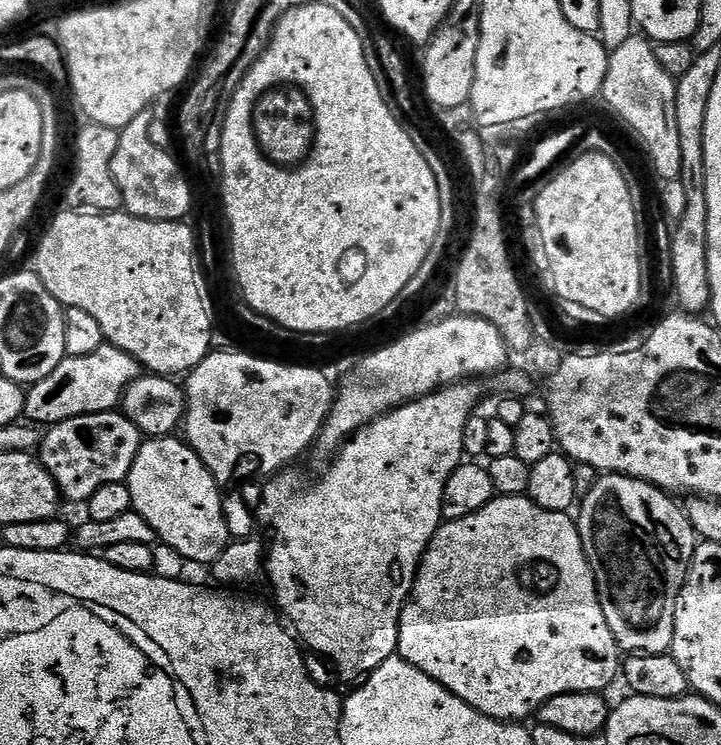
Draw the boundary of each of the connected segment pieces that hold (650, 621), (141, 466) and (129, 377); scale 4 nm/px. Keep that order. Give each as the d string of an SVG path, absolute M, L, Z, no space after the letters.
M604 474L578 504L580 537L596 579L602 614L606 614L616 645L628 654L662 654L672 650L674 610L698 543L687 511L672 500L675 499L664 489L655 488L644 480Z
M161 436L141 443L126 481L132 506L139 516L154 526L157 537L174 546L185 561L210 566L230 542L222 488L196 451L183 439L176 439Z
M107 342L94 350L94 354L65 356L54 374L46 374L42 382L27 389L24 416L33 425L51 426L86 414L111 412L121 407L130 382L137 380L141 374L142 369L136 359Z

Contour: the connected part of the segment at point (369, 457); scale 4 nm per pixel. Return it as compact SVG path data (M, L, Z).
M461 382L458 384L450 384L447 388L439 389L435 392L432 392L428 396L424 396L420 400L411 400L408 404L404 404L400 408L395 408L393 412L388 412L385 416L380 416L378 419L374 421L373 424L366 425L365 428L360 429L360 431L354 433L352 435L351 440L348 441L347 444L344 445L343 448L340 449L339 452L336 453L334 459L331 461L332 464L328 468L328 473L325 474L324 477L321 478L317 484L308 484L304 488L304 484L299 480L298 477L292 473L292 470L285 470L269 479L267 481L268 489L264 492L264 516L262 512L262 520L269 524L270 527L273 528L272 532L272 544L267 545L266 548L266 580L268 576L268 580L272 583L272 588L276 591L276 600L280 603L279 611L283 613L286 617L288 615L287 623L291 625L294 629L295 635L299 637L301 641L305 645L309 644L310 647L313 648L316 652L321 652L322 655L325 656L328 660L333 660L336 663L336 668L341 672L342 675L345 676L348 680L356 680L359 681L361 678L367 677L369 672L372 672L378 666L382 666L382 662L386 662L386 658L390 658L391 656L397 655L396 647L398 646L398 630L400 629L400 615L402 614L402 610L404 609L404 604L408 601L408 595L412 592L412 587L414 586L414 582L416 581L416 572L420 569L420 559L424 557L426 554L426 550L430 546L430 542L434 538L434 534L440 529L442 523L442 494L446 490L446 482L450 478L450 474L454 474L454 470L456 467L462 463L462 457L465 455L464 451L464 443L462 442L462 434L466 430L466 422L468 419L474 415L477 411L476 403L480 400L480 388L476 382Z

